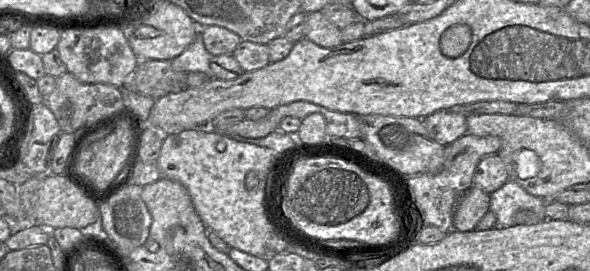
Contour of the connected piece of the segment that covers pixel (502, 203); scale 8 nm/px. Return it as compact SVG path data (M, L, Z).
M507 182L490 195L490 207L496 218L495 227L511 227L514 224L515 214L523 209L531 210L538 216L538 221L546 220L545 205L547 200L528 193L518 183Z

